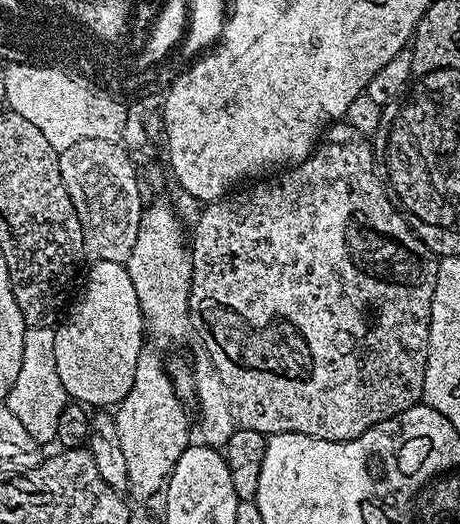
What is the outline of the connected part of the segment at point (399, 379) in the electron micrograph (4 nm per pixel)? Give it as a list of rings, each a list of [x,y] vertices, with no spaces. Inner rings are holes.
[[[347,122],[331,123],[303,164],[259,179],[246,187],[238,190],[243,192],[235,191],[221,200],[207,203],[199,211],[198,219],[193,221],[194,237],[191,235],[188,240],[190,328],[193,335],[195,332],[202,339],[199,340],[201,347],[210,355],[212,366],[220,374],[220,382],[224,382],[235,425],[256,430],[267,437],[291,432],[308,434],[321,440],[351,440],[382,420],[392,418],[419,403],[422,400],[424,370],[430,349],[430,307],[438,277],[439,257],[428,250],[424,242],[420,242],[420,238],[410,228],[410,221],[388,195],[383,177],[376,167],[371,141]]]

